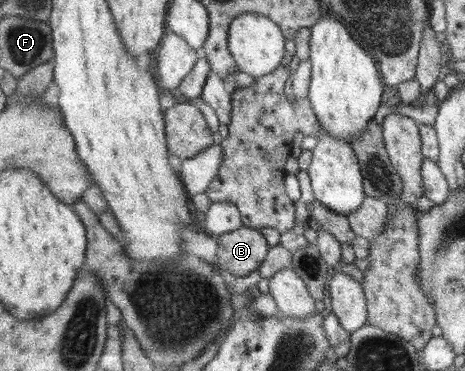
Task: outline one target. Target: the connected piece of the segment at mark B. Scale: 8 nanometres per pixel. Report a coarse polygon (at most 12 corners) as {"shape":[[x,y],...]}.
{"shape":[[243,226],[218,236],[217,267],[230,277],[257,270],[270,248]]}

